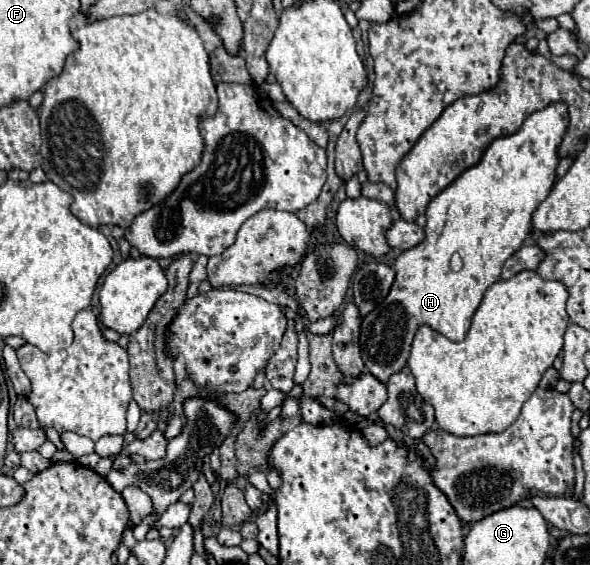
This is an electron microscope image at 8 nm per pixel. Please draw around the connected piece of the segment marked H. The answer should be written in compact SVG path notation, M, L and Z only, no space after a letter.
M553 102L547 108L533 112L525 118L515 134L495 138L475 166L459 174L429 202L425 212L425 240L397 256L393 266L397 276L389 296L379 308L367 314L361 324L361 356L365 368L375 378L387 382L391 374L399 372L407 364L411 340L421 324L429 324L433 330L455 342L465 338L485 290L499 280L505 260L525 244L533 228L533 212L549 196L557 180L557 166L561 160L559 146L563 142L567 126L569 114L565 102Z

